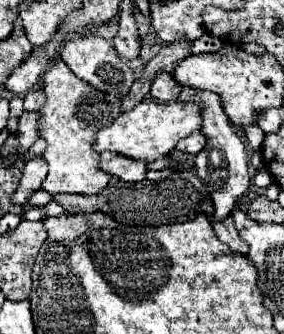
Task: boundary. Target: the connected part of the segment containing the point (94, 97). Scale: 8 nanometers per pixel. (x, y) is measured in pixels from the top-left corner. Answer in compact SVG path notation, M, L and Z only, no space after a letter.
M62 59L56 61L44 73L42 81L44 81L42 91L46 95L46 103L40 109L38 131L40 131L40 137L46 141L44 159L50 165L50 171L42 189L50 193L96 195L108 185L110 175L104 171L98 171L100 155L92 149L92 143L98 129L102 129L104 125L110 125L122 113L120 97L90 87L86 81L78 79Z

